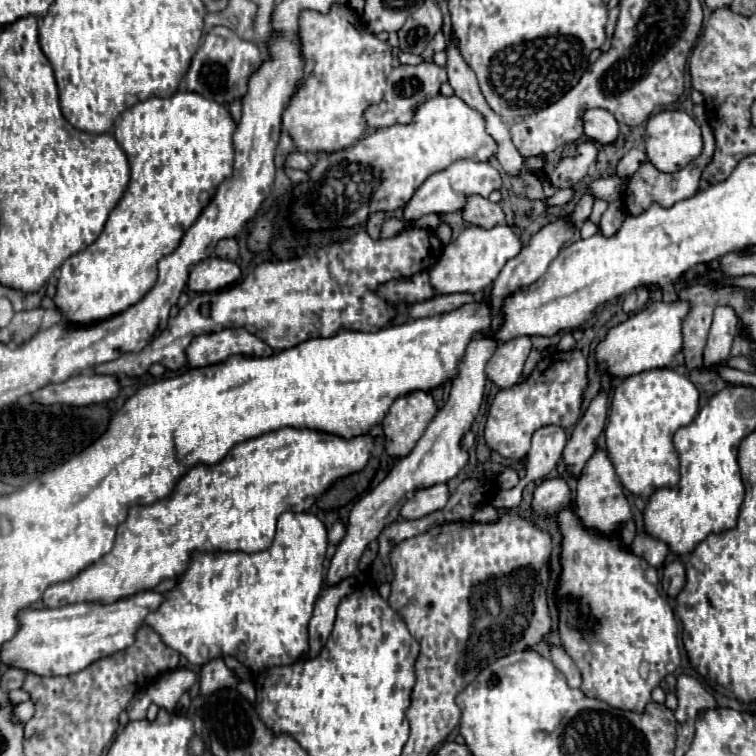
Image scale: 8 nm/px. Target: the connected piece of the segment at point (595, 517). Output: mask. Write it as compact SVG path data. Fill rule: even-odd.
M598 449L594 451L594 455L588 459L588 463L584 465L580 479L578 479L578 495L576 495L576 507L578 507L578 517L582 519L582 523L586 527L598 529L602 533L614 533L620 531L620 539L622 545L630 545L634 535L636 535L636 527L634 527L634 519L630 513L630 505L622 493L622 485L614 473L612 461L608 457L606 451Z

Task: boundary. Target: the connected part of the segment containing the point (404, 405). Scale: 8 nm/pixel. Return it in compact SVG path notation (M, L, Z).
M416 391L398 397L392 403L392 409L388 409L388 417L382 421L386 453L392 457L406 457L424 435L436 411L438 407L430 393Z

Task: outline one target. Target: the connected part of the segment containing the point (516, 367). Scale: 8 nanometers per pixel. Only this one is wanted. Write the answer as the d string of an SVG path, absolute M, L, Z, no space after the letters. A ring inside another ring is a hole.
M514 337L512 341L504 341L504 345L498 345L486 365L488 379L494 381L498 387L516 385L522 377L522 367L530 349L532 343L528 337Z

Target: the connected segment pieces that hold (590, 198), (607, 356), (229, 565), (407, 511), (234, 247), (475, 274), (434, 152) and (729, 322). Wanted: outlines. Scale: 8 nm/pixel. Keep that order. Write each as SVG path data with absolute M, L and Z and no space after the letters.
M584 193L578 201L576 201L576 205L574 205L574 211L572 211L572 215L570 215L570 221L576 225L576 227L580 227L588 217L590 217L590 213L592 213L592 203L594 203L594 195L590 195L590 193Z
M654 301L642 311L630 315L624 323L612 327L606 339L596 349L596 359L602 371L614 377L630 377L642 371L668 367L676 353L682 351L682 321L690 313L690 301Z
M286 511L278 517L276 539L266 551L252 555L242 551L194 553L176 587L164 595L156 613L144 617L144 623L156 629L162 641L184 655L192 665L204 665L222 655L236 657L252 673L294 663L308 651L308 621L324 583L326 547L326 525L316 515Z
M438 483L438 485L432 485L428 489L420 489L414 493L412 499L408 499L404 505L402 505L402 511L400 515L404 519L420 519L428 513L434 513L438 509L442 509L446 503L448 503L448 485L446 483Z
M222 239L216 245L216 255L222 257L222 259L228 259L228 261L236 261L236 257L238 257L238 243L236 243L236 239Z
M476 225L466 227L454 243L448 243L438 259L436 267L432 267L430 283L438 295L446 293L482 293L486 291L508 259L516 257L522 249L520 235L512 225L494 225L492 229L480 229Z
M436 95L418 107L412 123L378 129L352 147L318 159L308 171L310 181L298 183L294 189L292 219L300 229L356 227L372 213L374 195L378 211L404 207L428 175L446 169L452 161L490 161L498 145L484 129L480 111L468 107L460 97Z
M716 307L712 327L708 333L708 343L704 349L704 365L712 367L716 363L722 363L730 355L730 347L734 341L734 335L738 331L738 317L732 307Z

